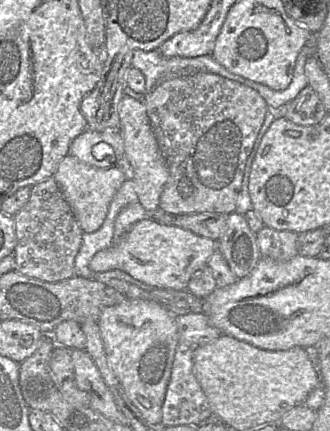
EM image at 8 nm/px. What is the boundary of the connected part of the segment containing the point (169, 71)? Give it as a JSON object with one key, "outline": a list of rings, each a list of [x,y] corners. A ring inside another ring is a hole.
{"outline":[[[158,49],[151,51],[135,50],[131,66],[140,70],[145,77],[146,92],[151,91],[167,77],[190,75],[196,71],[207,71],[238,81],[239,75],[226,70],[212,56],[166,57]]]}

